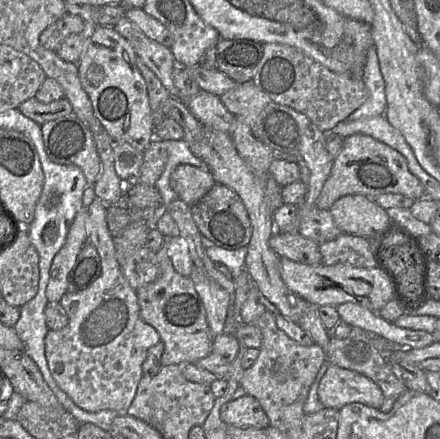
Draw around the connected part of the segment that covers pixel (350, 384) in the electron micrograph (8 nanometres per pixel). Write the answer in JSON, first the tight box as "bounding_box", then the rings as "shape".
{"bounding_box":[318,364,384,410],"shape":[[[330,364],[318,386],[318,396],[326,408],[340,410],[347,404],[361,403],[380,409],[384,396],[372,380],[349,369]]]}

